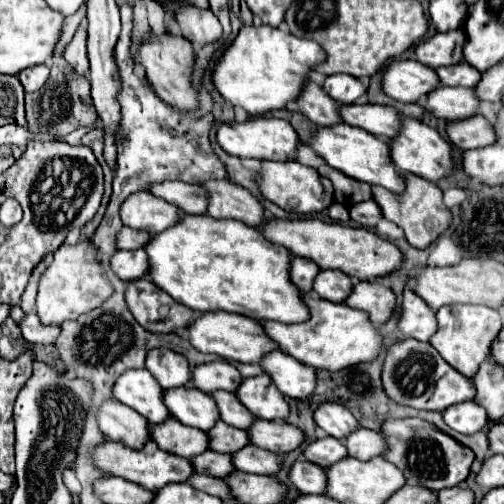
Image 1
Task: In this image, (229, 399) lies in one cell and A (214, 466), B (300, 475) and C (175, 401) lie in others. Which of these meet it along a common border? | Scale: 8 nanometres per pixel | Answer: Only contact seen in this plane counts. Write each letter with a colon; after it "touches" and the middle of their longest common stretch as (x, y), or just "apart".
A: apart
B: apart
C: touches (215, 405)

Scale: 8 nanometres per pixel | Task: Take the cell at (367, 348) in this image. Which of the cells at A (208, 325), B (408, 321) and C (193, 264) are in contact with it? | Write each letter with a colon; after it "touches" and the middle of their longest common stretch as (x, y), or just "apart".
A: touches (268, 335)
B: apart
C: touches (293, 322)

